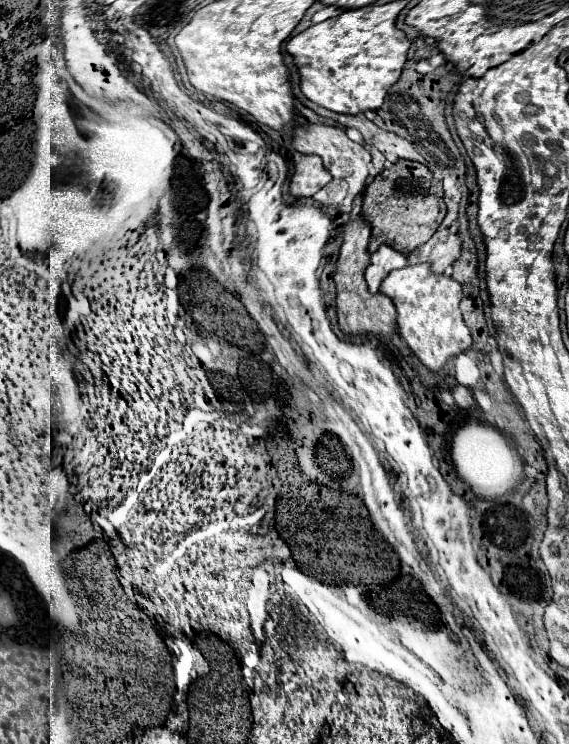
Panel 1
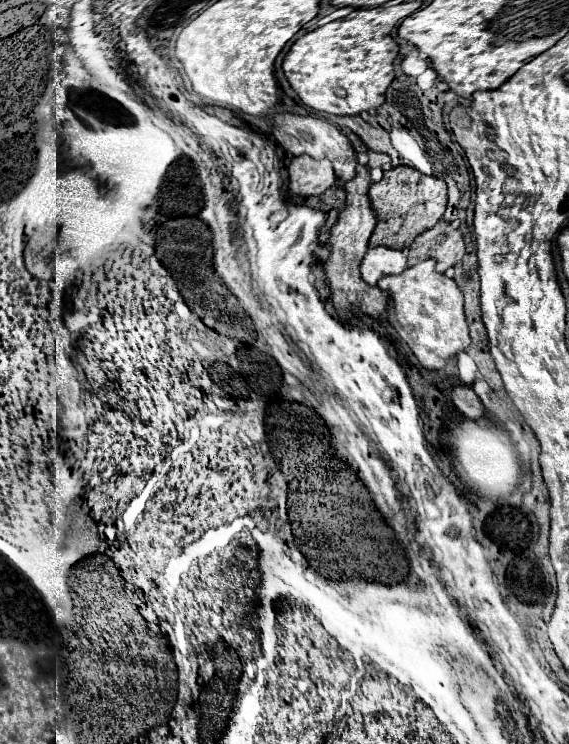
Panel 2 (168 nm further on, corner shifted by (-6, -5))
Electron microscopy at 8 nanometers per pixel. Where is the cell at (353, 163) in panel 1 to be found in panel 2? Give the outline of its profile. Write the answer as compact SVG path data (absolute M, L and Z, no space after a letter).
M289 112L287 114L275 114L271 134L293 156L309 154L313 158L327 158L335 168L337 182L323 194L323 202L337 208L337 210L345 208L345 192L341 190L341 186L355 176L355 166L357 166L357 156L355 156L355 150L353 150L351 142L347 140L347 136L343 136L333 124L329 124L325 120L311 118L311 116L297 116L297 114L289 114Z

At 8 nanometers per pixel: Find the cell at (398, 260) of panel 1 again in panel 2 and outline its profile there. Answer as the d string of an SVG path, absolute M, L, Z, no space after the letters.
M385 246L369 248L361 260L361 278L375 286L387 274L401 274L407 268L407 256L401 250L391 250Z

